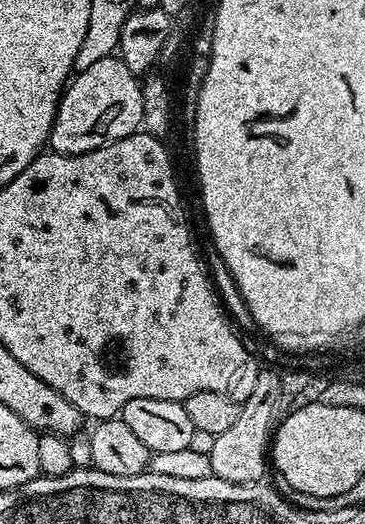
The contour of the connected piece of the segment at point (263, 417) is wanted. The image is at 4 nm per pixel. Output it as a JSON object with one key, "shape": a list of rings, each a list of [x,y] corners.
{"shape":[[[266,367],[259,372],[256,387],[252,387],[252,395],[248,395],[248,399],[241,402],[242,410],[236,423],[232,423],[232,427],[228,427],[228,431],[224,431],[214,439],[212,451],[209,453],[213,476],[228,479],[228,483],[252,483],[253,481],[262,481],[265,478],[266,465],[268,469],[268,446],[272,441],[272,426],[275,424],[274,404],[280,401],[283,396],[279,374],[274,374],[273,371],[273,368]]]}

